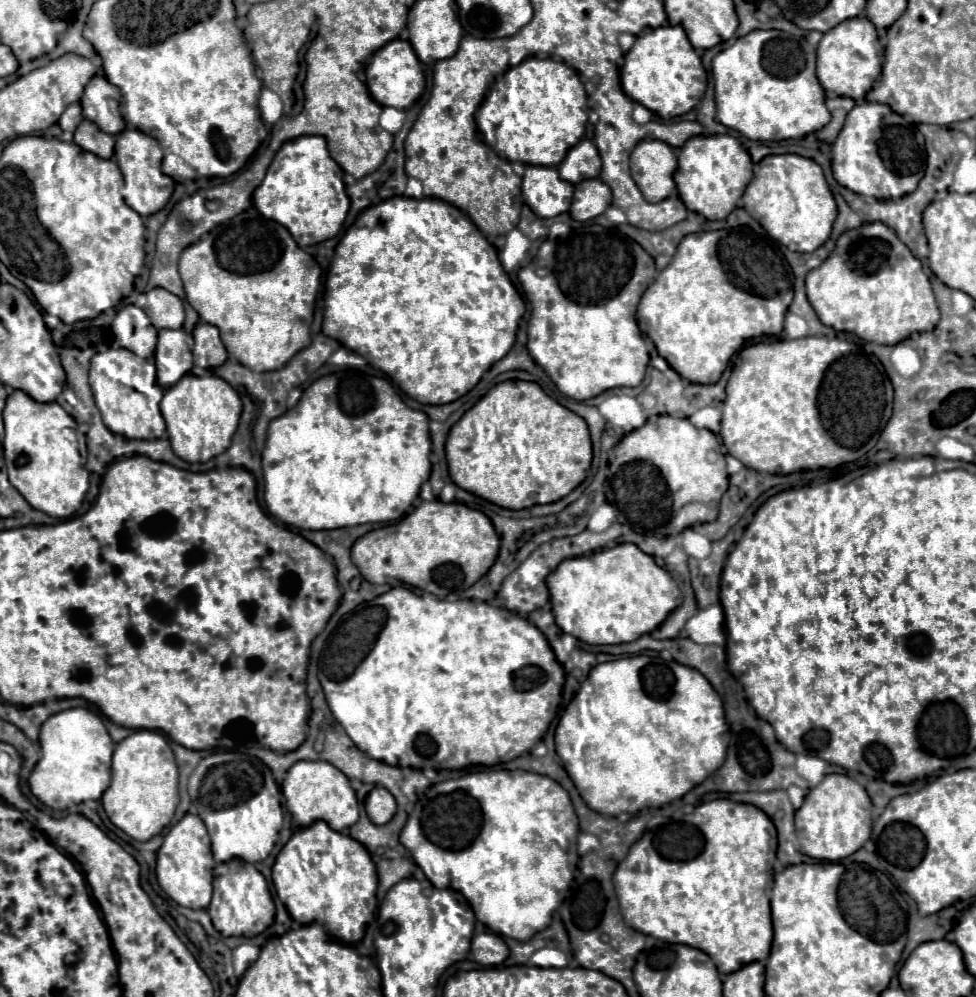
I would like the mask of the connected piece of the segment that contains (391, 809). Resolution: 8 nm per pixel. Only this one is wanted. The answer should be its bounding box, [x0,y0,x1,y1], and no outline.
[365,786,397,824]

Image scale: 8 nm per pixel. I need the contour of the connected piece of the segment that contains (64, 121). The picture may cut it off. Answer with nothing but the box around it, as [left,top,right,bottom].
[59,102,83,132]

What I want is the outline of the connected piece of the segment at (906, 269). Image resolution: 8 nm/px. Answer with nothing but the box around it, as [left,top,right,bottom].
[805,222,939,344]

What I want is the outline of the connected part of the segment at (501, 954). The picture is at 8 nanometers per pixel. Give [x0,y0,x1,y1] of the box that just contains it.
[471,934,509,966]

